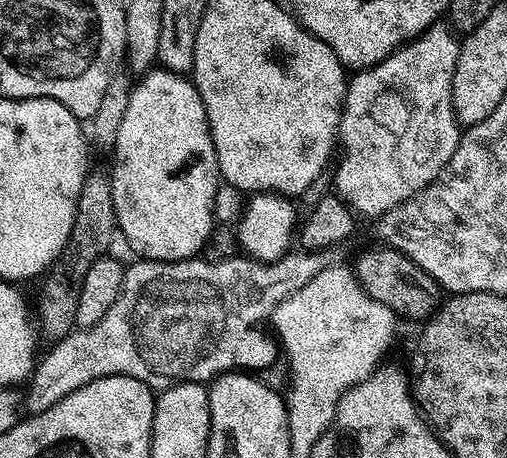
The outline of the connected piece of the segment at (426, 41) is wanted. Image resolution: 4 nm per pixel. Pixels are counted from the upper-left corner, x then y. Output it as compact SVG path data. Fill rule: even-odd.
M442 24L429 25L419 37L401 45L378 65L359 69L349 78L338 124L340 152L333 166L334 173L332 169L332 189L342 204L358 217L381 219L421 189L427 189L456 151L460 126L452 107L452 75L456 71L460 41L457 36L454 38L455 30L449 24Z

